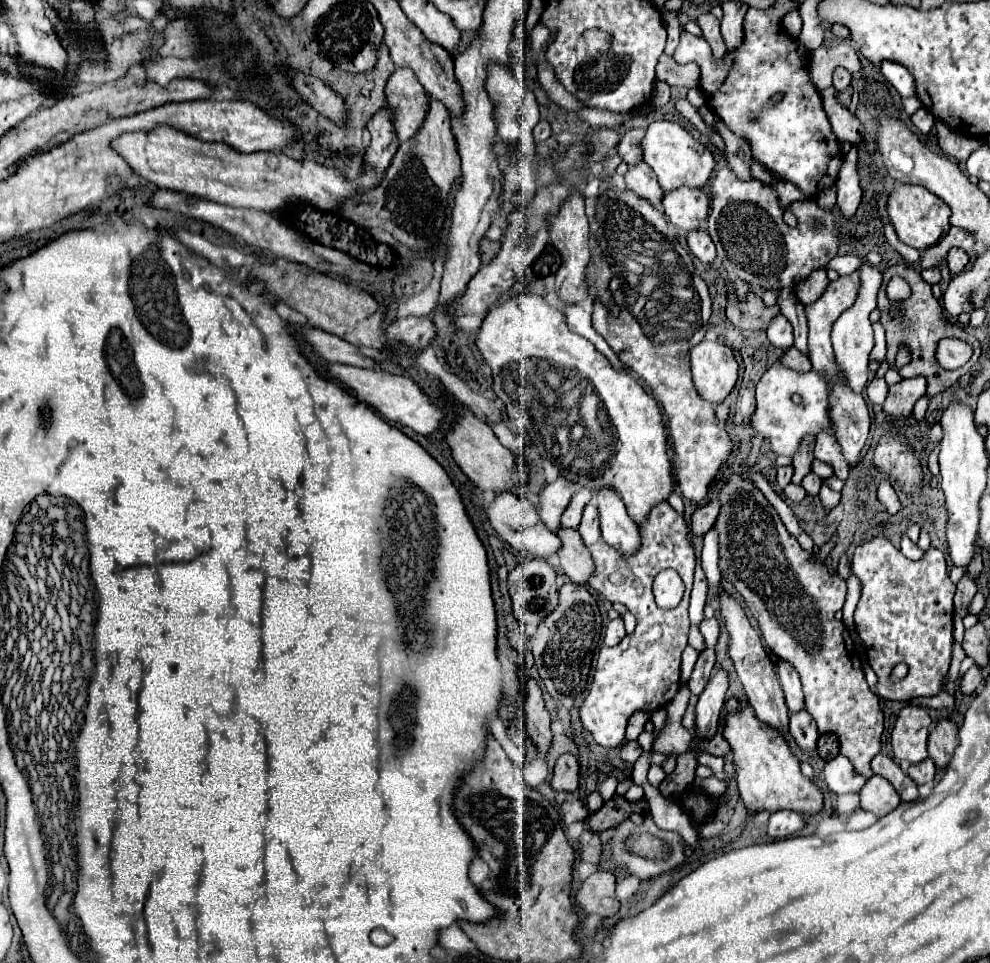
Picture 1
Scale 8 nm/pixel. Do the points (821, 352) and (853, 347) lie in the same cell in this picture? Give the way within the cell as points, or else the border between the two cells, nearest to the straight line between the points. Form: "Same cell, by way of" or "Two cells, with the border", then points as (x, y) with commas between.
Two cells, with the border (837, 375), (835, 355), (833, 354), (833, 344), (831, 342), (831, 330), (833, 322), (836, 322), (836, 319), (846, 309), (852, 307), (857, 293)

